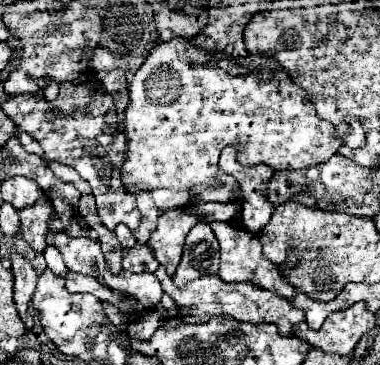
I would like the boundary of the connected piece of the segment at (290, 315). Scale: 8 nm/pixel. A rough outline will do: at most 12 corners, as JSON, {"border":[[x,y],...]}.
{"border":[[155,271],[187,323],[231,317],[295,335],[305,313],[277,293],[207,275],[177,289]]}

